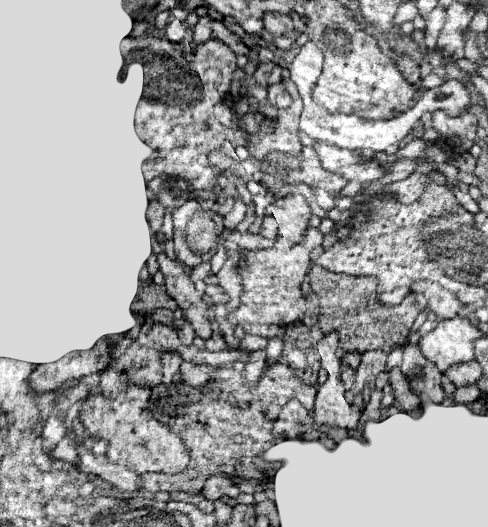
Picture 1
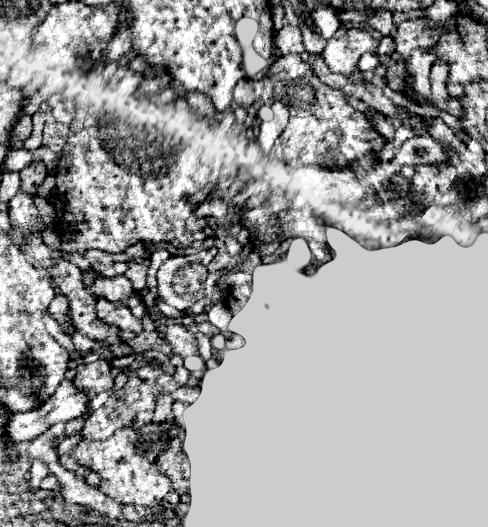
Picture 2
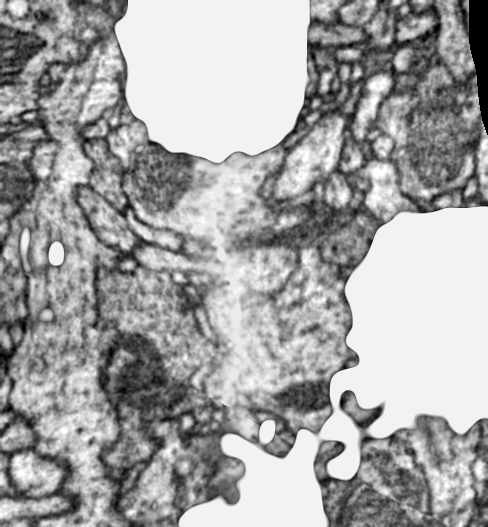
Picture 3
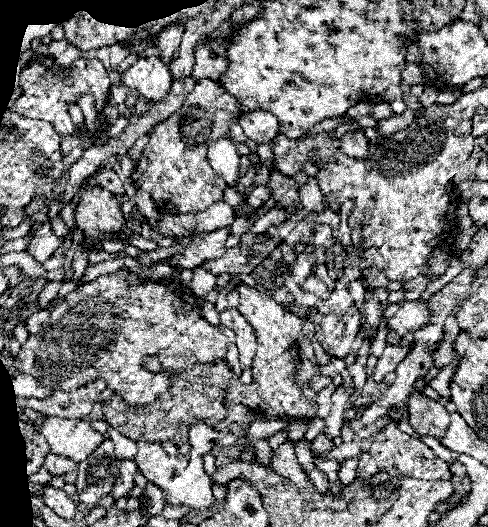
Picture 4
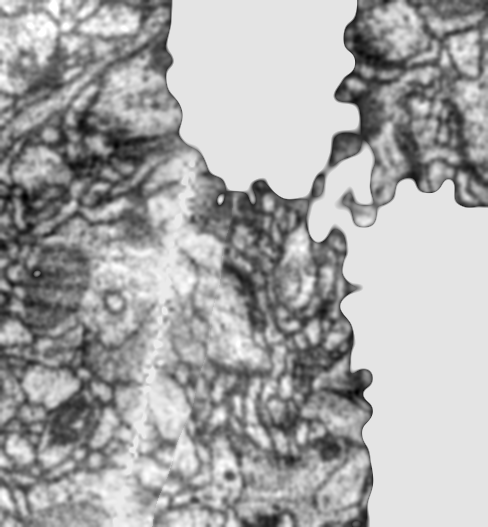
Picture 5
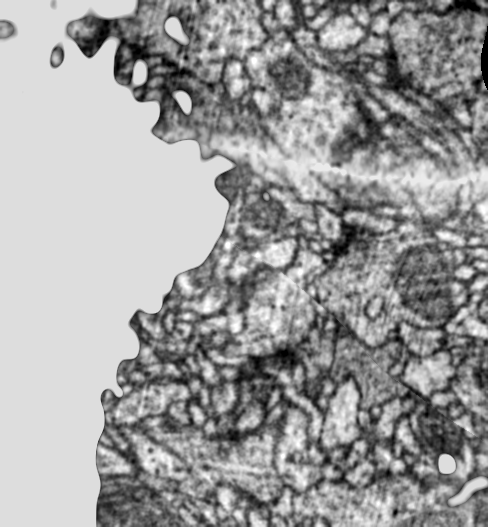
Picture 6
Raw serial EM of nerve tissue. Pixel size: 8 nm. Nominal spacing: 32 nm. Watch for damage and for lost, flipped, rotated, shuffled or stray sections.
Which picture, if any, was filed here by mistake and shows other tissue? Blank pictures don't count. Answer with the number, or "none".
3

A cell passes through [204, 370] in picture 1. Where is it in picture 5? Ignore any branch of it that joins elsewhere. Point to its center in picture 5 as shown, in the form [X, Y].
[301, 431]

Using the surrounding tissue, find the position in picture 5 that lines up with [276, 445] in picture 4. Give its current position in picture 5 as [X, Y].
[238, 401]

